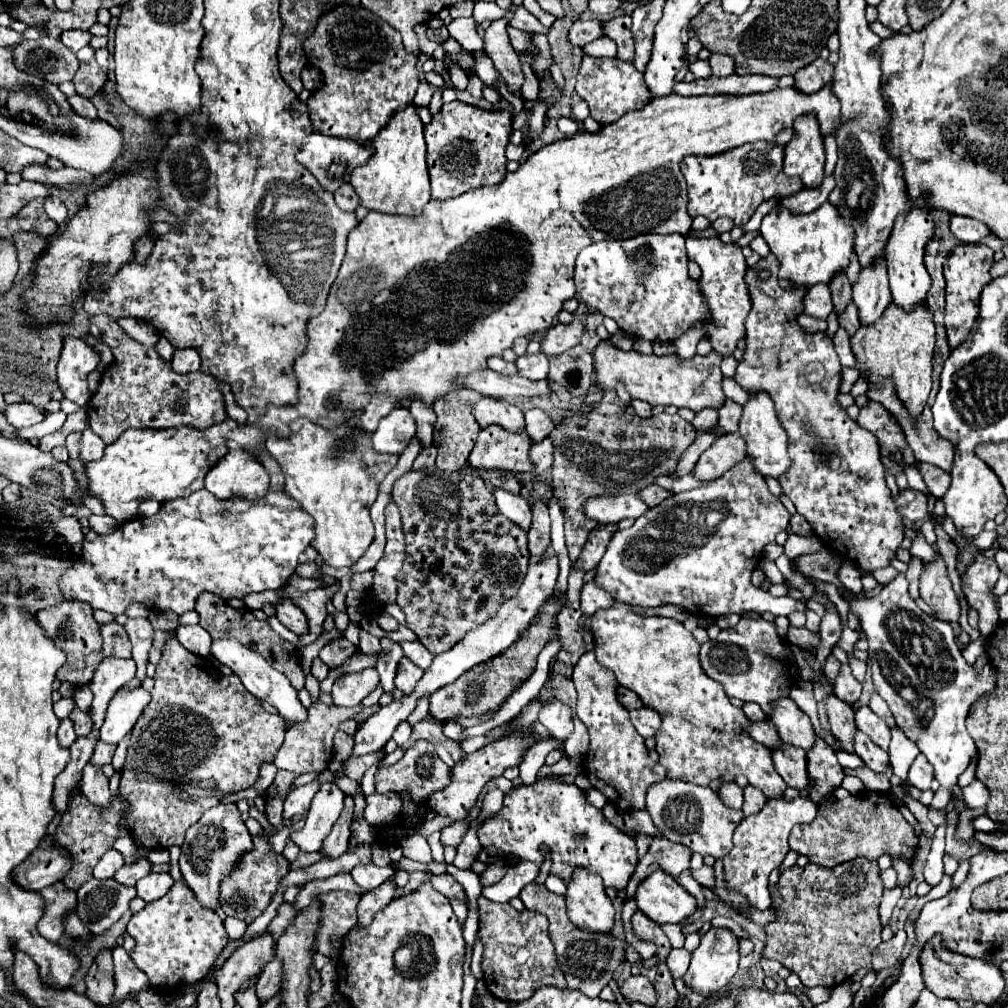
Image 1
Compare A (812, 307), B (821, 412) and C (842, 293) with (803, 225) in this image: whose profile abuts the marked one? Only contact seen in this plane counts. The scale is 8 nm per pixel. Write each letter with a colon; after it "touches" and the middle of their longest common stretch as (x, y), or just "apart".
A: touches (817, 284)
B: touches (779, 280)
C: touches (835, 275)

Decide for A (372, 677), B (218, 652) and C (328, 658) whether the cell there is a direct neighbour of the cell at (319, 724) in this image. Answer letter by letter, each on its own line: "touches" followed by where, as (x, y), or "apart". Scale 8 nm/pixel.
A: touches (345, 706)
B: touches (304, 721)
C: apart

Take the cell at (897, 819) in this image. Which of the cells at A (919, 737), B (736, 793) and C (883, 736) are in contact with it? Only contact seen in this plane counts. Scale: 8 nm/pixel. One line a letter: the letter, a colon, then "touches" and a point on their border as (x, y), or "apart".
A: apart
B: apart
C: apart

